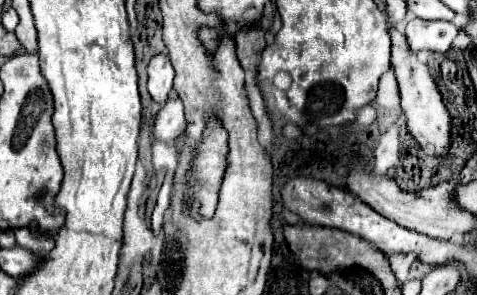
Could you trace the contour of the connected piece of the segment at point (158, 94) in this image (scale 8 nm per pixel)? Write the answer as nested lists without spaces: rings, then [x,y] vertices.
[[[157,54],[149,62],[149,94],[157,104],[165,104],[169,94],[173,92],[173,76],[175,70],[171,66],[169,56]]]

